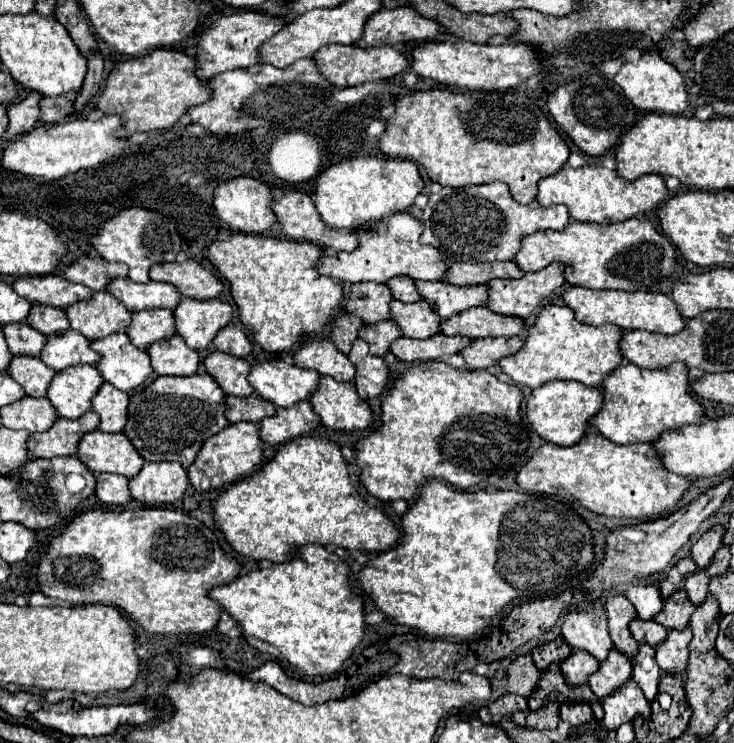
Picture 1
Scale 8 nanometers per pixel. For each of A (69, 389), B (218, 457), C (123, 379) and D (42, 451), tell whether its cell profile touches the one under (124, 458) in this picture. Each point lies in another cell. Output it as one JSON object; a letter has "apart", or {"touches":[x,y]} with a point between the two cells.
{"A":"apart","B":"apart","C":"apart","D":{"touches":[80,439]}}

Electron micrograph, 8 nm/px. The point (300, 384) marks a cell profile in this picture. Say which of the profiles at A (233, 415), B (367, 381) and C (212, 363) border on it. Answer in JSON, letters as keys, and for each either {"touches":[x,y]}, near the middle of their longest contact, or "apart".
{"A":{"touches":[265,399]},"B":"apart","C":{"touches":[248,380]}}

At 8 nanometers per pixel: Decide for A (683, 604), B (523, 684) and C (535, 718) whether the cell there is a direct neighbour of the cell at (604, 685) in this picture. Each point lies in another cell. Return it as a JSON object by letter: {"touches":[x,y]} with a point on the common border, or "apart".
{"A":"apart","B":"apart","C":"apart"}

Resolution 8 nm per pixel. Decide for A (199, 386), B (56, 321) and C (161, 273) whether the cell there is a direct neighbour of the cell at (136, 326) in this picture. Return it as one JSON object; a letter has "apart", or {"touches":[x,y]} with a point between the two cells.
{"A":"apart","B":"apart","C":"apart"}

